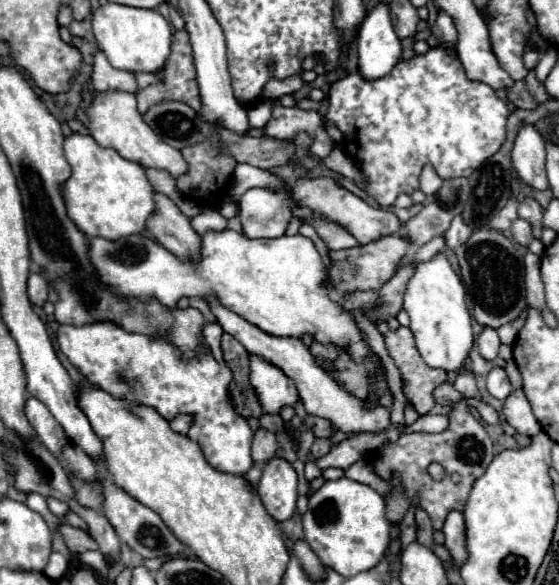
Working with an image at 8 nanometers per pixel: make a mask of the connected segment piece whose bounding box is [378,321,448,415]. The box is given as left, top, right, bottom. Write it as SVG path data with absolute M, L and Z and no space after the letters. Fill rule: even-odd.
M382 321L378 323L378 331L384 335L384 341L386 341L386 349L390 353L390 357L394 359L394 365L400 369L400 375L402 375L402 381L404 381L404 393L406 397L412 401L412 405L416 407L416 411L420 415L426 415L432 407L434 407L434 397L432 397L432 391L436 385L440 385L442 381L448 379L448 375L442 371L442 369L432 369L428 367L418 349L416 349L416 343L414 343L414 335L408 327L400 327L398 331L390 331L388 329L388 323Z

